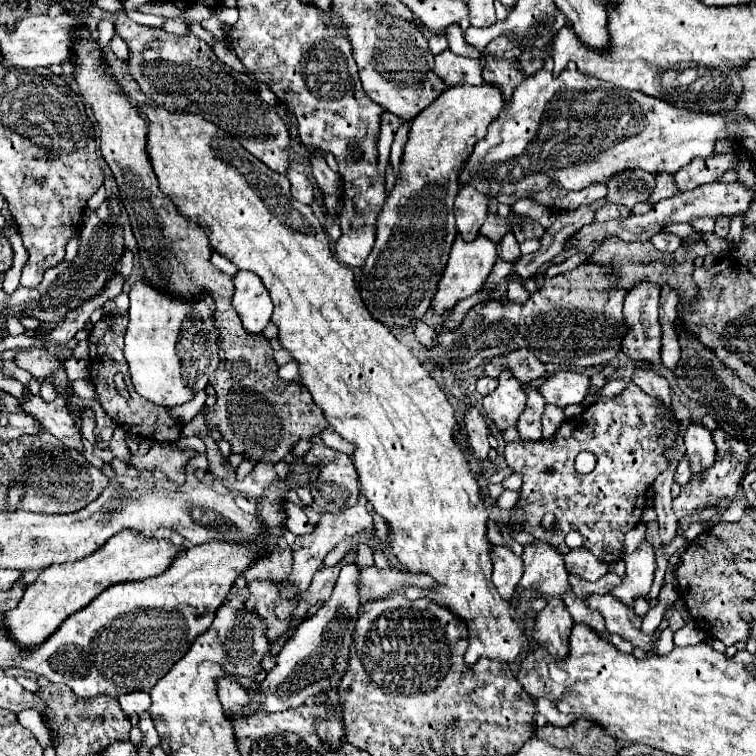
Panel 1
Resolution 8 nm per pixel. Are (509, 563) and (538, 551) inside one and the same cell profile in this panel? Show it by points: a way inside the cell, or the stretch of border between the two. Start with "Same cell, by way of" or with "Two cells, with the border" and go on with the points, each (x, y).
Two cells, with the border (519, 597), (517, 588), (519, 587), (519, 582), (521, 581), (524, 572), (524, 564), (522, 561), (522, 557)

